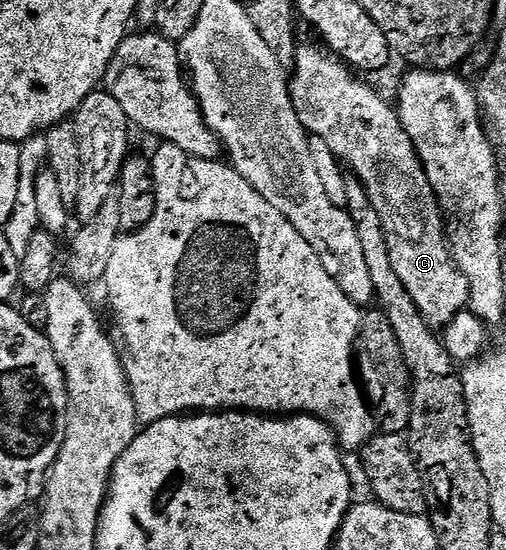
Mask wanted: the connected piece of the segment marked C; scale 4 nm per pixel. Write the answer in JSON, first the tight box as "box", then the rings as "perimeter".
{"box":[292,45,469,329],"perimeter":[[[316,45],[300,49],[316,55],[314,63],[302,63],[295,68],[310,69],[316,77],[316,89],[310,97],[292,98],[299,123],[311,136],[325,140],[341,164],[363,183],[371,205],[382,219],[392,269],[428,324],[436,329],[445,327],[469,306],[469,280],[452,259],[443,210],[420,157],[410,153],[416,149],[401,125],[400,116],[392,117],[397,110],[392,105],[384,107],[380,103],[384,95],[379,90],[372,95],[371,84],[364,89],[365,80],[360,85],[354,83],[356,75],[352,71],[344,73],[349,66],[338,57]]]}

